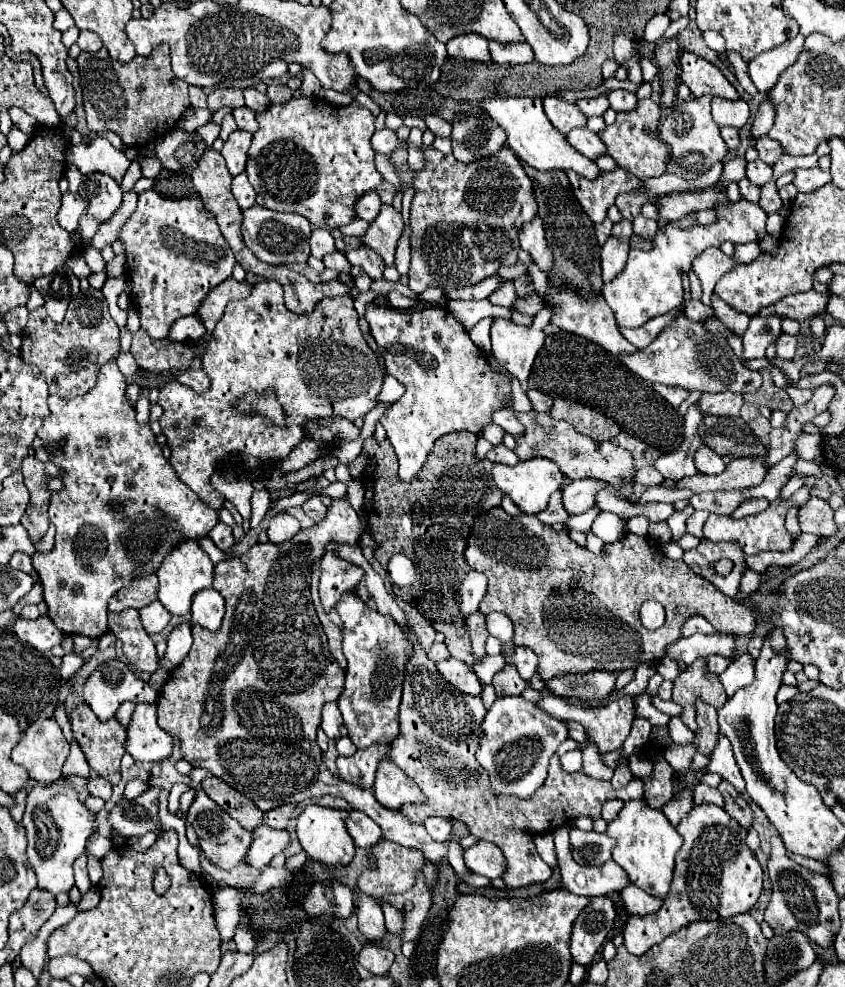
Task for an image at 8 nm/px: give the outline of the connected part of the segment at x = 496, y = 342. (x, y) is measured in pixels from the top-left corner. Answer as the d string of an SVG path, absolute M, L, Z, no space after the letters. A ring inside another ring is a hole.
M544 305L540 315L534 317L532 321L532 327L524 327L524 325L516 325L508 319L500 319L500 317L494 317L492 321L492 329L490 329L490 337L492 337L492 355L496 357L498 365L512 377L516 377L520 383L524 383L532 371L532 365L534 365L534 359L538 355L538 351L542 349L544 345L544 333L542 329L550 323L550 315L552 309L550 305Z

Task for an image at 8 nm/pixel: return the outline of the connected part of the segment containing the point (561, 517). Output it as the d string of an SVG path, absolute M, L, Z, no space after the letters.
M556 491L550 495L550 501L548 501L548 507L544 511L540 511L536 517L546 523L546 525L554 525L554 523L566 523L566 519L570 517L566 511L562 511L562 505L560 505L560 499L562 499L562 493Z

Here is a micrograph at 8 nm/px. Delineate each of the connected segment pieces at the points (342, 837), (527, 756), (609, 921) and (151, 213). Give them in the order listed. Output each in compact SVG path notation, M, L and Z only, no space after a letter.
M306 805L302 815L298 817L298 839L302 843L302 849L308 853L310 859L326 865L326 867L346 867L354 857L354 839L350 837L346 829L346 817L348 811L340 809L328 809L320 805Z
M524 697L496 699L482 721L482 739L476 751L478 763L490 777L490 793L494 797L532 797L534 791L546 781L548 761L566 737L568 729L562 721L542 713L542 709Z
M608 896L592 898L579 914L579 921L572 925L570 953L574 963L588 967L594 961L598 949L614 929L614 919L614 903Z
M150 189L138 195L138 207L122 225L118 239L124 245L126 253L126 269L132 281L132 301L138 307L140 327L150 333L152 339L164 339L170 331L170 325L178 317L192 315L198 309L202 297L218 283L232 275L232 267L236 263L226 239L218 231L218 223L212 213L206 213L200 197L186 199L166 199L158 191Z

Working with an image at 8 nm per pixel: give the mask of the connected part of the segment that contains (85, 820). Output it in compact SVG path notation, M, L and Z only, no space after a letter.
M64 781L54 785L36 785L26 797L26 811L22 825L28 837L26 857L36 873L38 887L58 895L74 887L74 861L84 853L86 841L96 827L96 817L78 801L78 795Z

